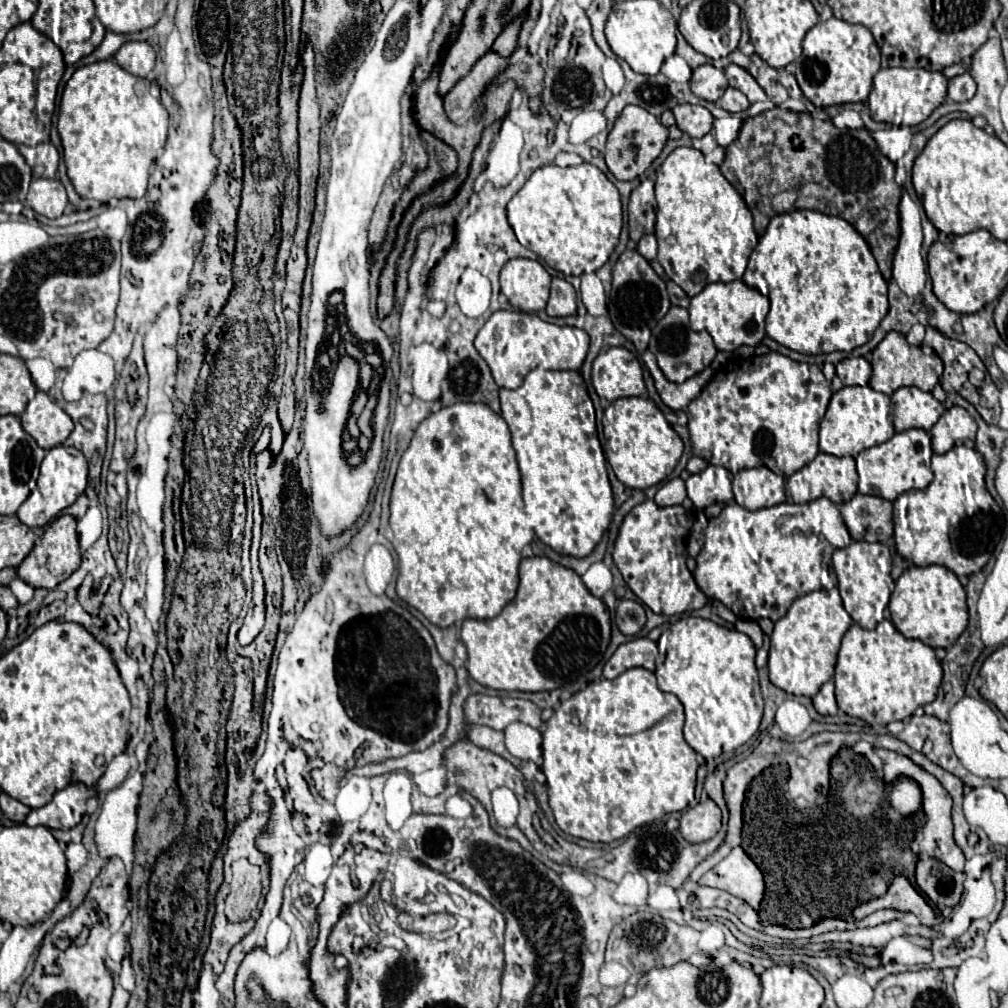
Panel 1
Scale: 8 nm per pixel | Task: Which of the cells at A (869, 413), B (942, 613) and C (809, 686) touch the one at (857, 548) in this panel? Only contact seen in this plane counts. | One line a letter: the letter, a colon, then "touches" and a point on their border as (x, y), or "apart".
A: apart
B: touches (890, 597)
C: touches (843, 605)

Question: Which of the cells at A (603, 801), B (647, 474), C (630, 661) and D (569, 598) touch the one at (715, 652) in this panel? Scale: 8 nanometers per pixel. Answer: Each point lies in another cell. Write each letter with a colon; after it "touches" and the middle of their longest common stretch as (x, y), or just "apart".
A: touches (683, 712)
B: apart
C: touches (658, 650)
D: apart

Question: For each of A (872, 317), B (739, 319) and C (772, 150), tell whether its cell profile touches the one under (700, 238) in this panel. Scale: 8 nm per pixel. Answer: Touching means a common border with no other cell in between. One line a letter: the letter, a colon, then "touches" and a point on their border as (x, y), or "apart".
A: touches (748, 258)
B: touches (714, 282)
C: touches (742, 199)

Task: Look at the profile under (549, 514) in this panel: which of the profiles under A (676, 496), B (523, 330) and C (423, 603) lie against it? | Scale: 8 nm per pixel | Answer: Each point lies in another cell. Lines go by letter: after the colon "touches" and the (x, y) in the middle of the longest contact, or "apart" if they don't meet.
A: apart
B: touches (537, 367)
C: touches (520, 477)

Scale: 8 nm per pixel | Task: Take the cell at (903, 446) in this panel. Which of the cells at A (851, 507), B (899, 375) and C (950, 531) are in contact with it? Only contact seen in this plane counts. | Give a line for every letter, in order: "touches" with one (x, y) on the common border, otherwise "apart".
A: touches (875, 495)
B: apart
C: touches (923, 487)

